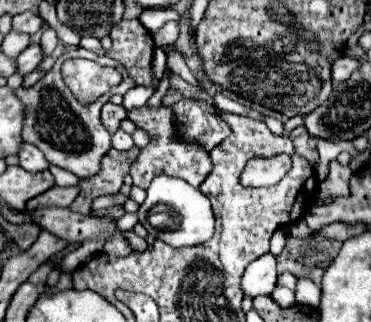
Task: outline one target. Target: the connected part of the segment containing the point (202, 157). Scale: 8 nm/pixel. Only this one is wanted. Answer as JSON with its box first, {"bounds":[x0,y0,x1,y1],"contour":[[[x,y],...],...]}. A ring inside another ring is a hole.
{"bounds":[126,104,212,190],"contour":[[[144,104],[140,108],[132,108],[126,112],[128,112],[128,120],[132,120],[136,124],[136,128],[142,128],[150,134],[150,144],[140,150],[136,162],[130,168],[130,176],[134,178],[134,186],[140,186],[146,190],[158,174],[178,176],[196,188],[206,180],[206,176],[212,172],[210,154],[202,146],[198,146],[196,142],[182,142],[180,140],[180,136],[176,132],[176,120],[174,120],[172,106],[162,104],[162,106],[154,108],[154,106]]]}

